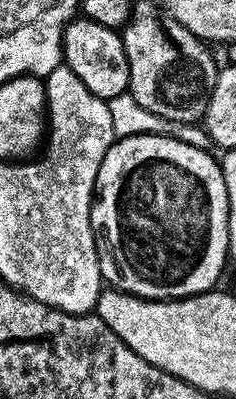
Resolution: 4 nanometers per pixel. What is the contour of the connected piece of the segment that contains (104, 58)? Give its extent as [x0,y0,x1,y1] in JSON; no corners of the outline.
[62,16,129,100]

